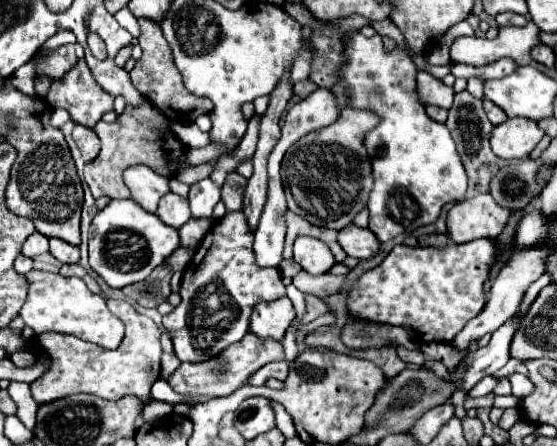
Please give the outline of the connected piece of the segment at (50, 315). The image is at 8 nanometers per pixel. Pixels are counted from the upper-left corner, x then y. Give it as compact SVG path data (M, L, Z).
M31 270L27 272L29 294L21 308L23 322L33 328L35 334L61 332L71 334L87 342L95 342L103 348L117 348L123 338L123 324L113 316L105 304L105 298L93 294L81 278L65 278L53 272Z

